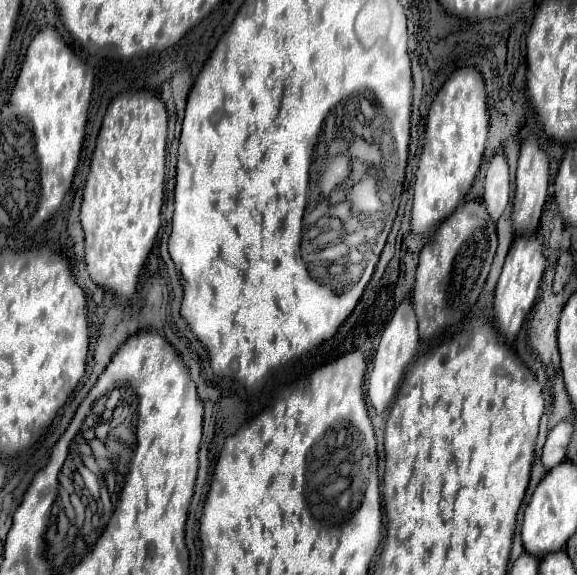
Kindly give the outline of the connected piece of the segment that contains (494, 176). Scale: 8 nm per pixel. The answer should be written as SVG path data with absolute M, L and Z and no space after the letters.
M495 154L485 176L485 194L483 202L487 204L487 212L497 222L503 214L505 206L509 204L511 184L509 184L509 166L503 154Z

